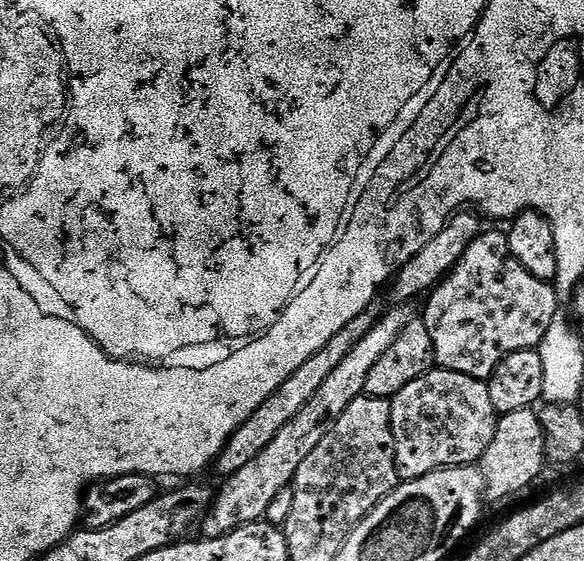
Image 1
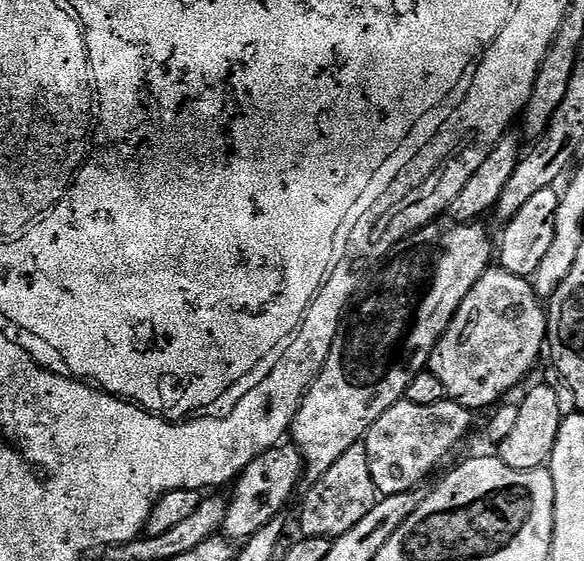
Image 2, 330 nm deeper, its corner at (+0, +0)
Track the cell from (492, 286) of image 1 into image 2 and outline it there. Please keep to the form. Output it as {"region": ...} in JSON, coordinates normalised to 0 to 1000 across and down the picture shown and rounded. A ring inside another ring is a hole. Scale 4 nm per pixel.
{"region":[[[842,474],[825,488],[825,496],[818,496],[818,503],[812,503],[805,524],[791,531],[784,560],[777,560],[764,595],[757,595],[757,602],[743,617],[731,661],[740,663],[750,681],[757,681],[765,711],[803,731],[841,729],[868,708],[863,706],[868,699],[880,697],[902,674],[904,661],[916,652],[918,640],[925,635],[925,626],[933,626],[937,604],[938,558],[911,513],[909,497],[882,492],[865,478]]]}

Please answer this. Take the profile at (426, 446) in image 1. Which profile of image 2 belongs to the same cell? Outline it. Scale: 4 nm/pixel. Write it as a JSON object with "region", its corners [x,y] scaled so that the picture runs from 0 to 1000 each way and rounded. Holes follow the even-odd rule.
{"region":[[[695,709],[668,724],[668,731],[661,731],[661,738],[654,738],[654,745],[647,745],[640,759],[634,759],[620,786],[634,816],[634,845],[640,852],[646,879],[652,886],[680,884],[717,872],[717,863],[793,788],[795,775],[808,763],[808,742],[803,729],[765,709],[757,717],[743,717],[743,724],[709,724],[709,717]]]}

